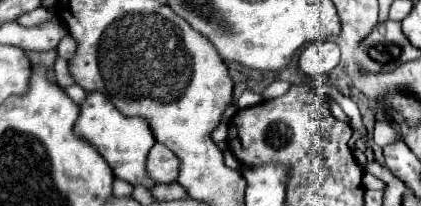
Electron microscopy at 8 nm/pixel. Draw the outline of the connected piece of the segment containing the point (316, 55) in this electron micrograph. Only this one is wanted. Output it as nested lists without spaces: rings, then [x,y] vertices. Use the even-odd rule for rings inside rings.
[[[317,41],[299,55],[299,71],[305,75],[327,75],[339,63],[339,47],[331,41]]]

